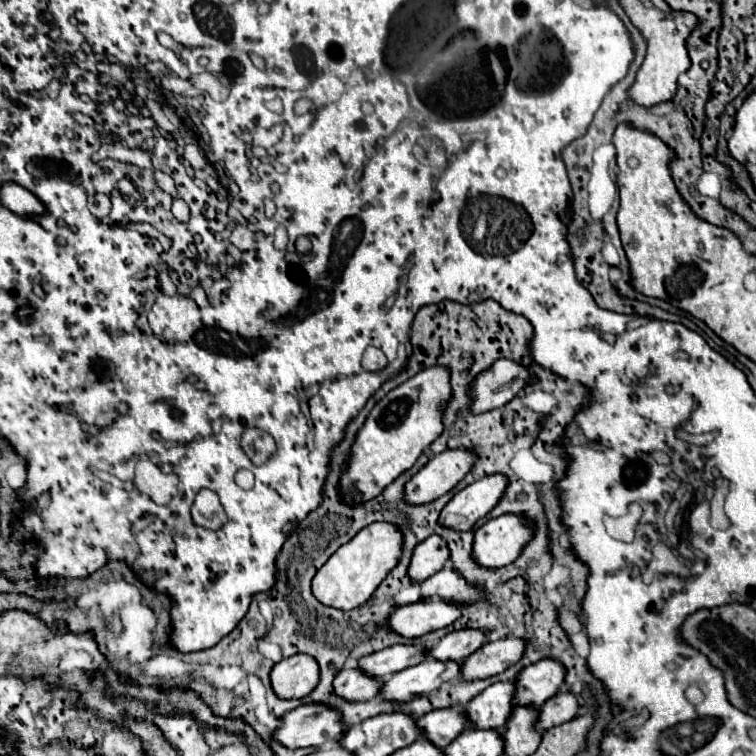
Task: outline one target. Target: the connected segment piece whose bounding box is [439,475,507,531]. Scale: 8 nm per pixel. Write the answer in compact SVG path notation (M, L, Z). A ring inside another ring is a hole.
M489 475L467 485L463 491L455 493L451 501L441 509L439 525L449 527L453 531L473 529L475 521L485 517L489 509L497 505L505 487L507 487L505 475Z

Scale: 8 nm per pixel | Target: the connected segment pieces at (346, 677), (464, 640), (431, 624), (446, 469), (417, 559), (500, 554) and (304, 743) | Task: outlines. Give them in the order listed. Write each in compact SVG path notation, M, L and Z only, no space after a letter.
M357 667L341 669L333 679L333 693L349 703L353 701L369 701L377 697L377 685L381 681L369 681L365 673L357 673Z
M461 629L445 635L439 643L425 651L427 657L437 661L463 661L483 645L485 633L479 629Z
M419 601L419 603L411 603L411 605L393 609L387 619L387 625L389 625L389 631L393 631L405 639L415 639L425 633L451 625L459 615L461 615L461 611L455 603Z
M453 449L435 455L419 473L415 473L403 491L407 505L425 505L451 491L473 467L473 453Z
M427 537L413 549L407 575L411 581L421 583L433 573L441 571L447 561L449 561L449 549L445 541L441 541L441 537Z
M497 517L487 521L475 531L473 539L473 561L485 569L499 569L513 563L521 545L529 541L529 525L525 521L517 521L517 517Z
M301 705L281 717L281 725L271 737L287 749L321 747L341 737L341 721L325 705Z

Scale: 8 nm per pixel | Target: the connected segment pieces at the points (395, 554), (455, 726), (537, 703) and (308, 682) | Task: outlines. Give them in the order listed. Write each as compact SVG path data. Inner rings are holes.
M371 523L361 529L349 543L341 545L337 553L329 557L329 561L315 573L311 581L311 591L315 599L327 607L335 609L355 609L363 605L371 595L373 589L387 577L389 569L397 565L401 557L401 533L395 525L389 523Z
M437 709L419 717L417 729L421 731L423 739L443 749L465 729L465 721L461 721L461 711Z
M537 661L523 667L515 677L515 707L541 707L549 697L553 697L565 681L565 669L557 661Z
M303 653L287 657L273 665L269 679L279 699L301 699L319 683L317 661Z

